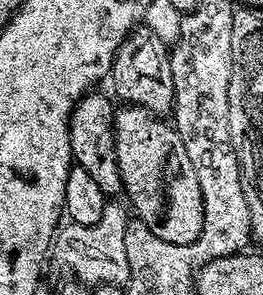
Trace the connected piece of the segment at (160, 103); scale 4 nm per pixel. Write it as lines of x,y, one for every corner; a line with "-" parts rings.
145,25
136,27
135,30
128,33
122,45
115,50
115,60
111,66
109,83
115,86
116,96
114,95
114,98
116,100
123,99
119,101
132,107
143,107
156,117
170,116
175,105
175,90
173,89
173,73
171,72
168,44
163,43
161,37
157,37
157,33
153,33

